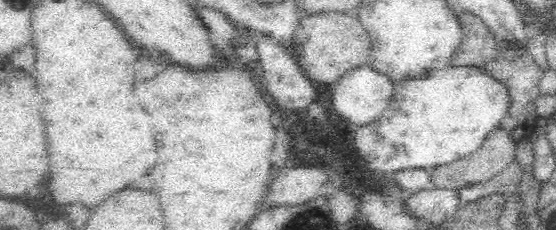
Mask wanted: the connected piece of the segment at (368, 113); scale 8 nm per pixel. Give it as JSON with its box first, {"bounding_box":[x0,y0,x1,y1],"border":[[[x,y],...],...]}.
{"bounding_box":[333,65,393,125],"border":[[[361,65],[361,67],[349,69],[345,75],[339,77],[339,81],[333,83],[333,107],[347,121],[365,125],[369,121],[375,121],[383,113],[391,93],[393,93],[393,81],[387,75],[375,71],[369,65]]]}

